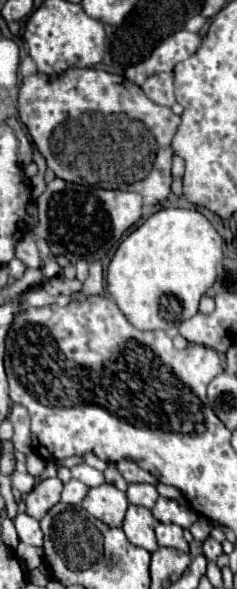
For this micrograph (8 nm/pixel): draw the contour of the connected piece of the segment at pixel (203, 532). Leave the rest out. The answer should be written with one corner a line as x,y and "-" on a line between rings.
201,516
199,520
190,527
189,530
195,540
204,542
210,535
212,529
212,523
205,517

